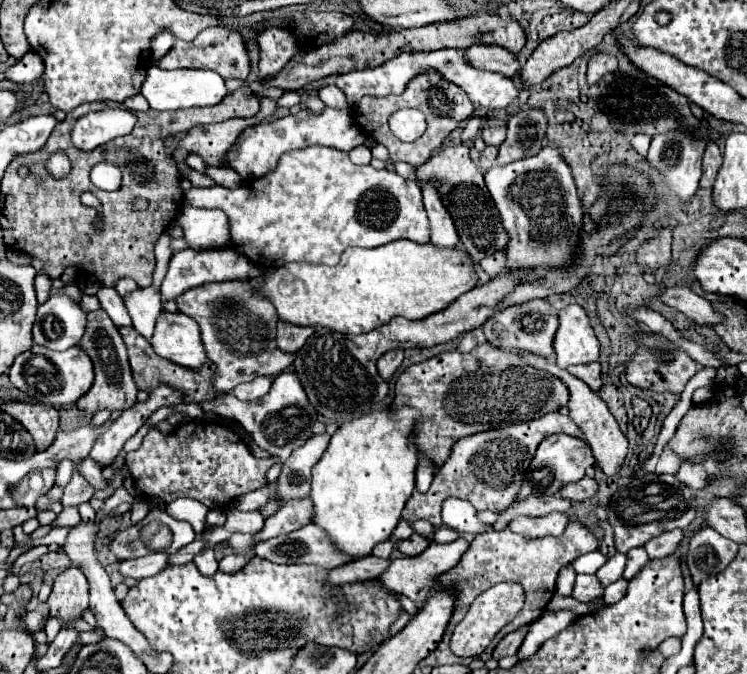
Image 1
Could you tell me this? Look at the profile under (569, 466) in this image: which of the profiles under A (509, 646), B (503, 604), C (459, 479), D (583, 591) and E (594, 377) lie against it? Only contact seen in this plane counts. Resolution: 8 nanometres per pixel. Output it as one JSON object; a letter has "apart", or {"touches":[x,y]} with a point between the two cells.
{"A":"apart","B":"apart","C":{"touches":[557,432]},"D":"apart","E":"apart"}

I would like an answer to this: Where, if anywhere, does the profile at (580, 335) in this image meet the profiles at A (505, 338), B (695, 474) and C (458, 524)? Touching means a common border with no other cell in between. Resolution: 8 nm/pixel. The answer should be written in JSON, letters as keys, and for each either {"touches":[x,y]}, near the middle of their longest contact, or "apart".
{"A":{"touches":[555,332]},"B":"apart","C":"apart"}

